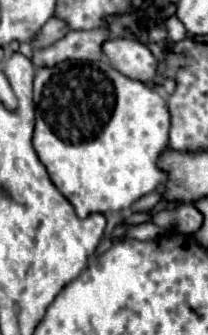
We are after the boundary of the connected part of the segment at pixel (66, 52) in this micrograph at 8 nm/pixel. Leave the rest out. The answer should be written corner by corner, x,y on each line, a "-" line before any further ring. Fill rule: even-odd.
104,29
98,31
68,31
60,41
46,49
38,49
32,55
32,63
36,69
54,67
60,61
76,59
76,61
96,61
102,59
102,43
108,39

